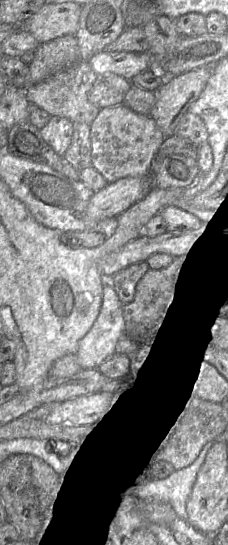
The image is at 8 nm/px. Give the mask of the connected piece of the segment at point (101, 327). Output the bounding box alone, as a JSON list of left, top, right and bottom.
[67,287,122,369]

